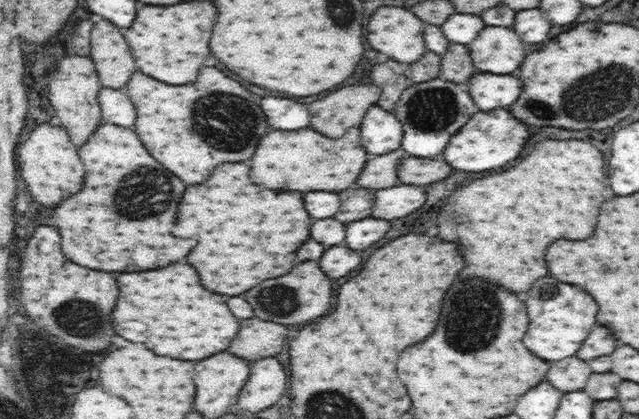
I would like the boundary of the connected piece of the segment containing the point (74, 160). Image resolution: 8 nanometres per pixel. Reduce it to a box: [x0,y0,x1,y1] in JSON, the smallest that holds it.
[17,123,85,207]

